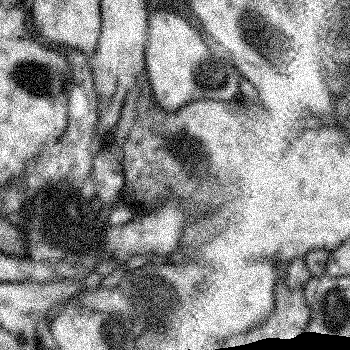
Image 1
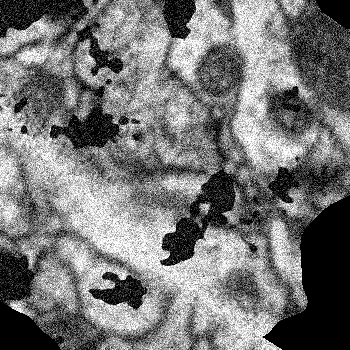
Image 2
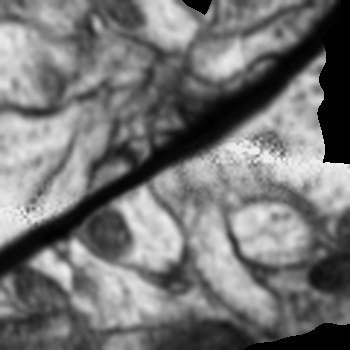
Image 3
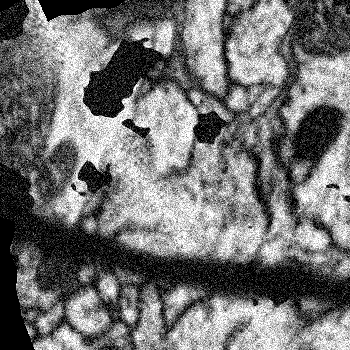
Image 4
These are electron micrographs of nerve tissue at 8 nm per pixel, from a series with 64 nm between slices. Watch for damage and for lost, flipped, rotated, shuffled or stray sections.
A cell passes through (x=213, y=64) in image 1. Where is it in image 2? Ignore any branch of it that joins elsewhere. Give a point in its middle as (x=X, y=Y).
(x=202, y=51)

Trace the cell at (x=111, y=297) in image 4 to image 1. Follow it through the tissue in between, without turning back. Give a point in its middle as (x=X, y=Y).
(x=316, y=263)

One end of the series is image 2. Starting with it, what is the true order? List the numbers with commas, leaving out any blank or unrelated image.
2, 4, 3, 1

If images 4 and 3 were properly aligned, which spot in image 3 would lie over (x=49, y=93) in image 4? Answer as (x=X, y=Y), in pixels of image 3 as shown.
(x=84, y=318)

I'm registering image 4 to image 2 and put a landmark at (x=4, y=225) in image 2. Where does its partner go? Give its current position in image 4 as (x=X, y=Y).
(x=310, y=316)

